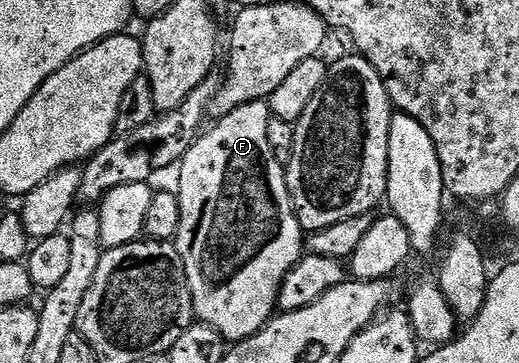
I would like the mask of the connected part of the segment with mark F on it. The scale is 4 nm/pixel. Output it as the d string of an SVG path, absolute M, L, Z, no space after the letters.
M267 101L240 106L219 119L213 130L205 129L178 163L180 223L174 245L178 256L182 256L182 264L186 264L192 313L216 329L228 344L253 338L272 321L278 310L282 284L306 253L306 231L300 226L288 191L285 163L277 160L274 148L270 148L269 117Z

